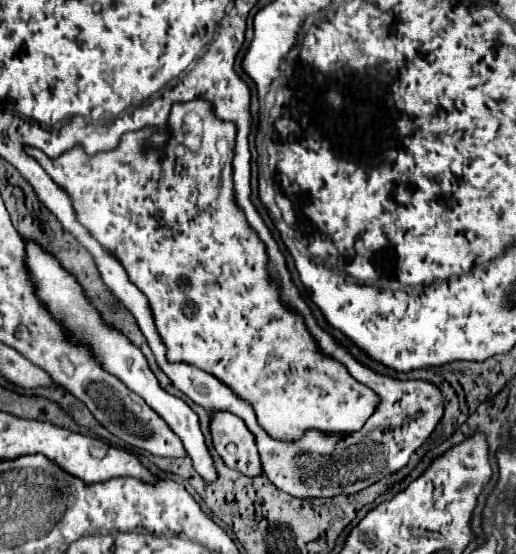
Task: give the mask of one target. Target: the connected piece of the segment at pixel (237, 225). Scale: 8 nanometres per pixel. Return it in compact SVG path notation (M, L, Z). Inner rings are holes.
M193 99L189 103L175 103L167 121L167 129L169 129L169 143L173 145L173 153L175 159L163 161L161 167L161 151L153 149L147 151L143 147L145 141L149 141L149 137L153 135L153 129L141 129L141 131L133 131L133 133L125 133L119 141L119 145L111 151L103 151L103 153L95 153L95 155L87 155L83 151L81 145L75 145L73 149L69 149L67 153L63 153L57 159L47 157L43 151L35 149L35 147L27 147L25 151L35 157L35 161L45 169L45 173L53 179L53 183L57 183L61 189L67 189L67 195L73 199L73 209L77 215L77 221L89 231L91 237L95 237L95 241L101 243L101 247L105 251L109 251L127 271L129 281L147 297L149 301L149 309L157 327L157 333L165 345L165 357L169 363L187 363L193 365L197 369L203 369L211 375L215 375L219 381L223 381L237 397L241 397L243 401L247 401L255 415L259 425L275 439L279 441L297 441L301 439L307 431L319 431L323 435L333 435L333 433L353 433L359 431L365 421L375 413L375 407L379 405L379 395L373 393L369 387L365 387L363 383L355 381L349 371L345 369L345 365L341 365L339 361L335 361L333 357L325 355L319 351L317 341L313 339L313 335L309 333L305 319L295 313L291 307L281 303L281 295L279 295L279 287L275 285L271 273L269 273L269 255L265 249L265 243L259 239L259 235L255 233L255 229L247 223L241 207L235 201L235 189L233 189L233 157L235 157L235 123L223 121L219 117L215 117L215 111L211 107L209 101L205 99ZM219 139L227 139L227 155L221 153L217 149Z

